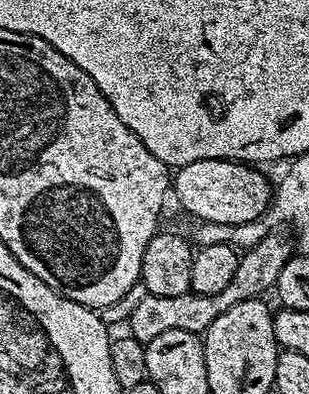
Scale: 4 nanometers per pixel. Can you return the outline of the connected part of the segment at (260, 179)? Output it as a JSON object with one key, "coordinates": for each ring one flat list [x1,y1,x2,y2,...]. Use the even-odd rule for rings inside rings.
{"coordinates":[[226,158,211,160,195,160,176,167,171,178,171,190,177,193,177,202,186,210,190,219,205,222,215,221,216,224,241,225,262,217,273,201,274,187,260,174,256,165,248,162,232,162]]}

